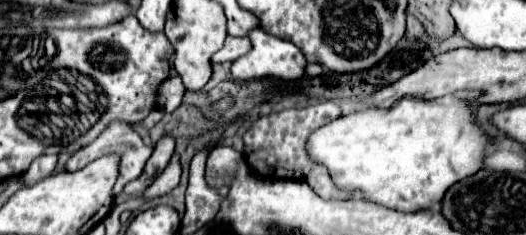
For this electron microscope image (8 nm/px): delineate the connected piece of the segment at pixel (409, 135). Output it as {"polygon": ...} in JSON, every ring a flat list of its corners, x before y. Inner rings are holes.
{"polygon":[[443,96,437,100,401,98,387,110,363,108,317,128,307,140,307,156,311,162,325,166,335,186,347,190,349,194,357,192,363,200,401,212,425,210,439,204,447,186,481,168,483,156,487,154,487,140,483,132,471,124,473,106,475,102,471,102,471,98]]}

